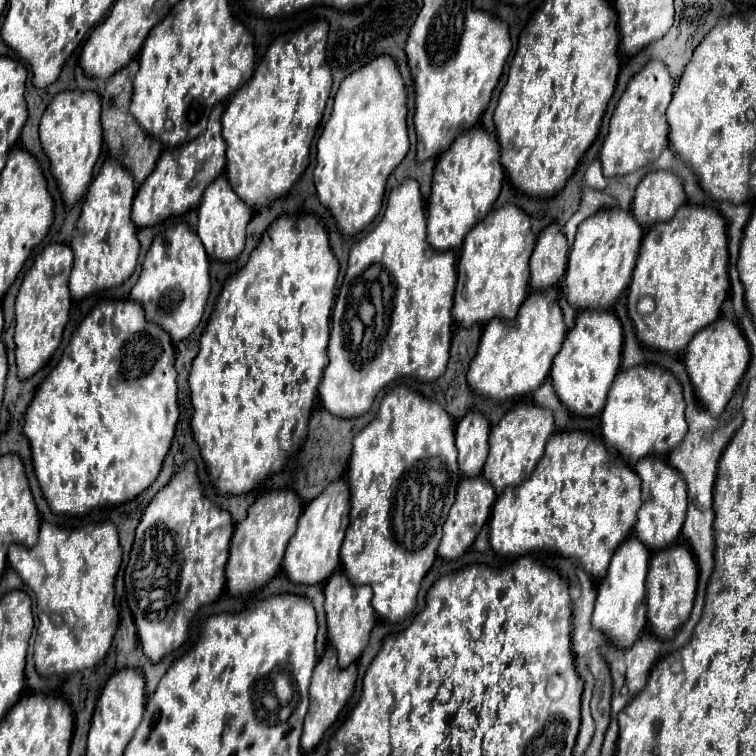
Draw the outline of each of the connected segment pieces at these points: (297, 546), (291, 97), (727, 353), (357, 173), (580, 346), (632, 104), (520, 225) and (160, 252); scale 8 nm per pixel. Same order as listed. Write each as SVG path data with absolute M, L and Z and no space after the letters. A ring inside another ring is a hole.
M344 477L332 481L332 485L312 499L300 521L294 537L290 539L284 555L284 571L292 583L316 585L326 581L340 567L340 549L344 543L344 533L348 529L348 481Z
M320 19L276 39L256 67L252 81L232 95L222 115L222 137L228 145L226 177L252 209L284 197L308 167L310 141L332 87L326 63L326 35L328 21Z
M716 319L712 325L704 327L700 333L696 333L696 337L692 337L692 341L688 343L686 349L686 357L684 357L690 381L696 389L698 399L706 405L706 409L718 417L726 403L730 401L732 393L736 391L744 371L748 369L750 363L750 347L748 341L744 339L740 327L732 321L732 319Z
M382 53L352 71L340 85L332 115L318 139L314 185L344 235L354 235L374 221L382 207L384 181L408 153L406 87L392 55Z
M584 309L578 313L576 325L568 331L560 353L554 357L550 371L554 391L568 411L580 417L594 417L602 413L608 389L620 369L622 343L622 325L612 311Z
M650 59L644 69L630 79L624 95L614 109L614 115L610 119L610 131L600 151L604 177L634 173L660 157L664 145L668 143L668 123L664 113L672 101L672 91L674 79L670 77L666 65L660 59Z
M504 205L490 211L482 221L478 221L464 237L462 255L458 261L458 285L454 295L454 321L462 327L474 323L486 325L490 319L500 317L512 321L528 295L528 265L534 249L530 215L518 205Z
M186 223L174 225L154 237L130 297L144 307L148 321L160 325L170 333L172 341L178 343L186 339L202 319L206 299L210 295L208 267L210 261L204 253L204 245L200 245L200 237L196 237L196 233Z

